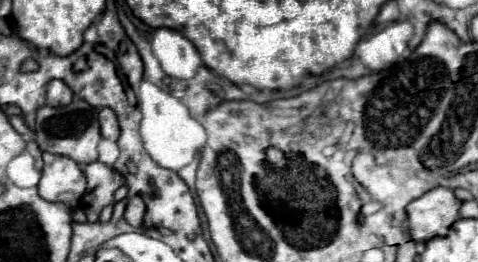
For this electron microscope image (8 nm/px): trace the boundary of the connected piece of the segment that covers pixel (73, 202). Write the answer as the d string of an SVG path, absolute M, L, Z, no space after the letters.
M48 152L42 154L42 160L44 168L38 182L38 194L48 202L64 202L76 208L86 190L86 178L78 164L72 158Z

